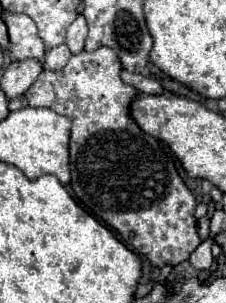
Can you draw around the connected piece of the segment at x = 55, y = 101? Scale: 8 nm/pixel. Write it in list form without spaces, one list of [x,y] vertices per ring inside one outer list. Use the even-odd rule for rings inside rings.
[[[100,47],[96,51],[80,51],[72,55],[64,69],[60,71],[42,71],[38,79],[24,93],[24,99],[30,107],[48,107],[60,115],[66,115],[72,121],[70,133],[70,187],[78,201],[108,227],[112,227],[122,241],[144,255],[152,267],[162,269],[164,265],[180,265],[188,261],[192,251],[200,245],[198,227],[196,227],[196,199],[190,189],[180,179],[174,153],[166,143],[144,133],[138,123],[132,119],[132,101],[140,95],[132,85],[126,85],[120,77],[122,63],[120,57],[108,49]]]

